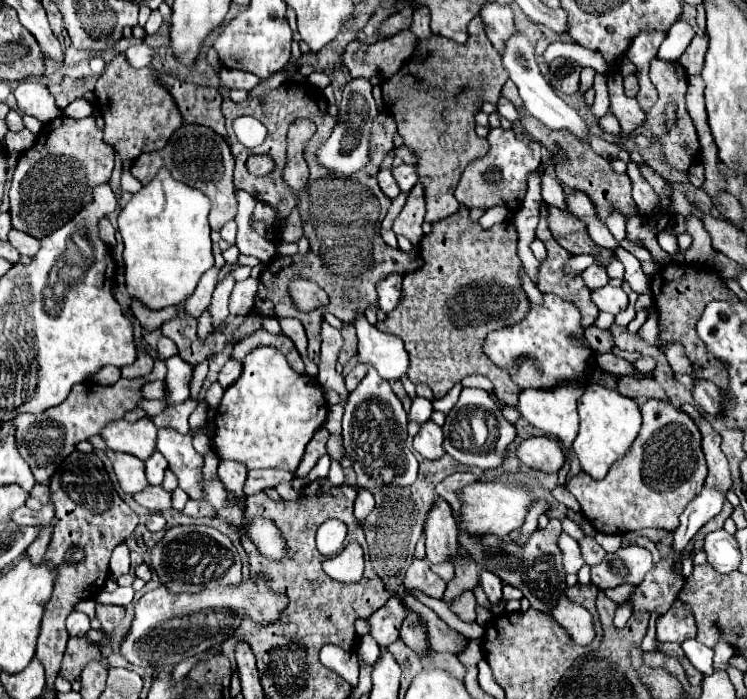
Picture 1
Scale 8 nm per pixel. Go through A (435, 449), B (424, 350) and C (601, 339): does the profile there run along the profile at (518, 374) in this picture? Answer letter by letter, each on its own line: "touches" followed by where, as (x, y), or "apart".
A: apart
B: touches (493, 361)
C: touches (589, 342)

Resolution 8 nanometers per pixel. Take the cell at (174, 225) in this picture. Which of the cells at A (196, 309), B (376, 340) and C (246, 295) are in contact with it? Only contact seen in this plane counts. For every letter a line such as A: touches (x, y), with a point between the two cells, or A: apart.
A: touches (197, 285)
B: apart
C: apart

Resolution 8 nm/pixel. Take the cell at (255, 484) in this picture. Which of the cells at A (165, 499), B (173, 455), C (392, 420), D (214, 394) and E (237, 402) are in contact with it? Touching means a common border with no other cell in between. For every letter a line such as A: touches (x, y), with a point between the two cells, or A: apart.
A: apart
B: apart
C: apart
D: apart
E: touches (272, 467)

